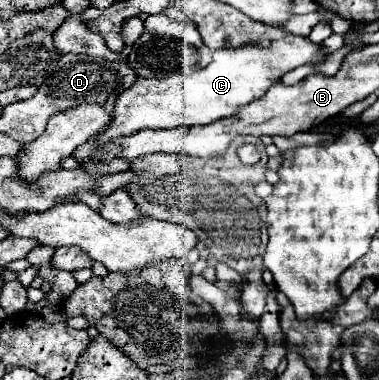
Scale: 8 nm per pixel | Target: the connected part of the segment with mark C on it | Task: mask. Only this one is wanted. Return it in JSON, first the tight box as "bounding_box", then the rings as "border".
{"bounding_box":[72,34,324,164],"border":[[[288,34],[288,36],[280,38],[280,40],[272,40],[268,50],[260,48],[258,44],[244,44],[240,48],[224,48],[224,50],[214,52],[212,62],[206,68],[197,70],[197,64],[195,64],[196,67],[188,66],[188,68],[184,68],[180,72],[174,72],[174,74],[168,74],[164,78],[144,78],[144,80],[138,78],[132,88],[128,88],[126,92],[122,92],[116,98],[114,122],[108,126],[108,130],[104,130],[96,140],[92,138],[88,144],[82,144],[72,156],[80,164],[86,158],[96,158],[100,162],[110,162],[120,152],[120,148],[116,144],[110,144],[110,140],[114,140],[118,136],[128,136],[128,134],[134,134],[136,130],[142,130],[142,128],[160,130],[160,128],[178,128],[178,126],[202,126],[202,124],[216,122],[220,118],[228,118],[240,106],[260,98],[270,88],[270,82],[278,80],[282,74],[286,74],[286,72],[290,72],[290,70],[294,70],[298,66],[320,64],[320,62],[324,62],[324,56],[320,54],[320,44],[314,44],[306,36]]]}

